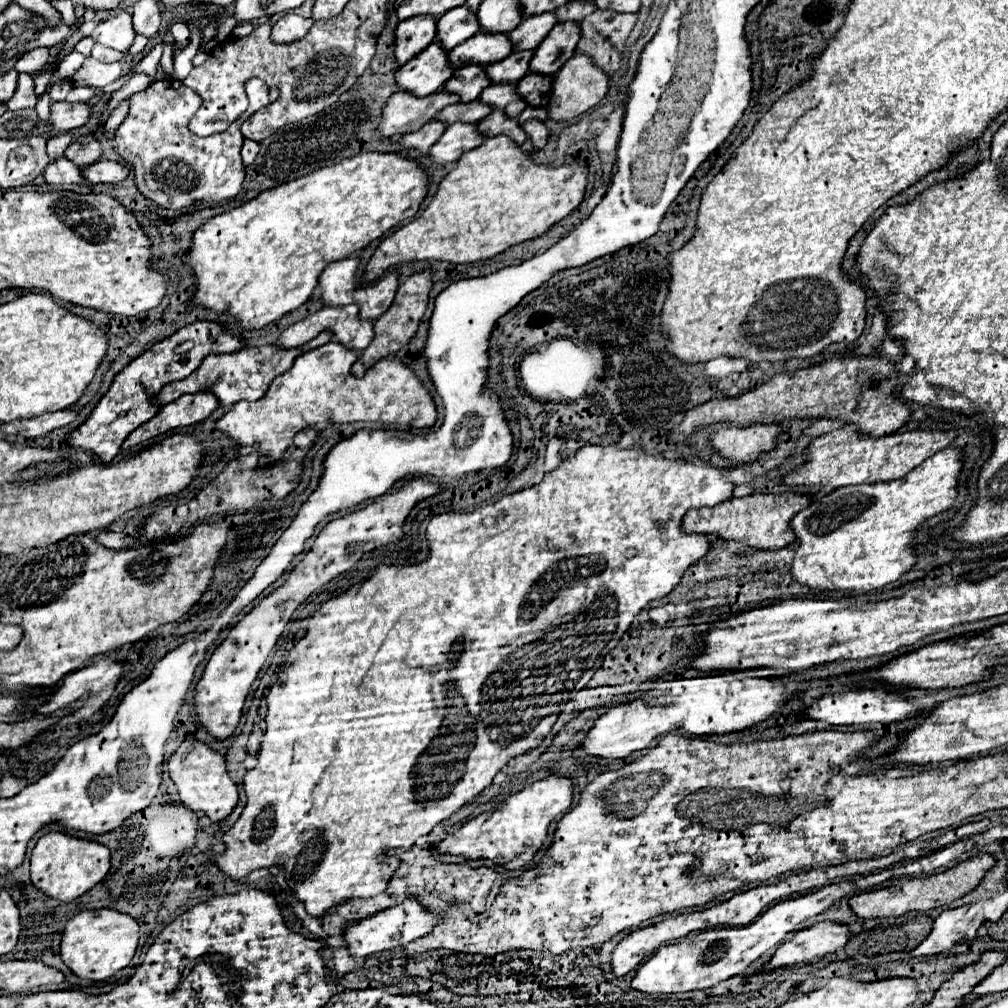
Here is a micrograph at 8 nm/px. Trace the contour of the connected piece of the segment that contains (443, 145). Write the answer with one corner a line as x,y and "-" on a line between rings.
455,122
455,124
447,126
443,136
431,146
429,158
431,158
431,162
435,162
439,166
449,166
455,160
459,160
461,154
479,146
481,142
483,142
483,138
479,136
475,124

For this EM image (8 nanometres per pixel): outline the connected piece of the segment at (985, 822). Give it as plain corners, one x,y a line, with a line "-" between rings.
984,818
977,822
962,825
954,830
955,836
958,840
961,840
965,837
969,838
969,836
973,836
975,834
984,832
985,830
987,830
989,825
990,825
990,820
987,818

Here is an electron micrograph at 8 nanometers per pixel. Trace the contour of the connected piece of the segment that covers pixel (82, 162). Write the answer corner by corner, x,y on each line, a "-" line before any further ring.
91,134
79,136
77,140
73,140
69,144
69,148
65,150
65,158
71,160
73,164
77,164
79,168
85,168
93,162
97,162
101,158
101,146
99,140

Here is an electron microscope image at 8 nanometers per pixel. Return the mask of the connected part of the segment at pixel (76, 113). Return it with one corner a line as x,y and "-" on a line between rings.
51,102
51,116
49,116
49,124
51,128
55,128
57,132
67,132
73,128
79,128
83,124
87,124
89,118
89,106
85,104
71,104
71,102

